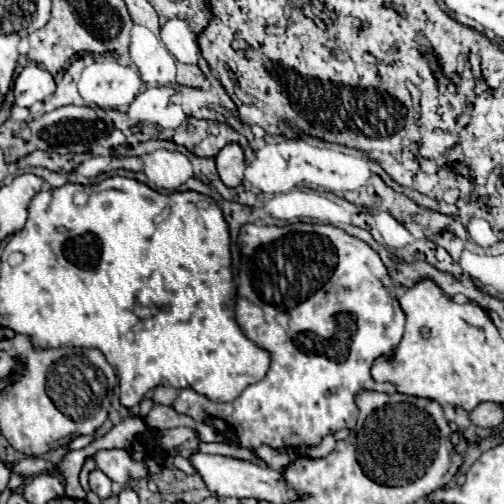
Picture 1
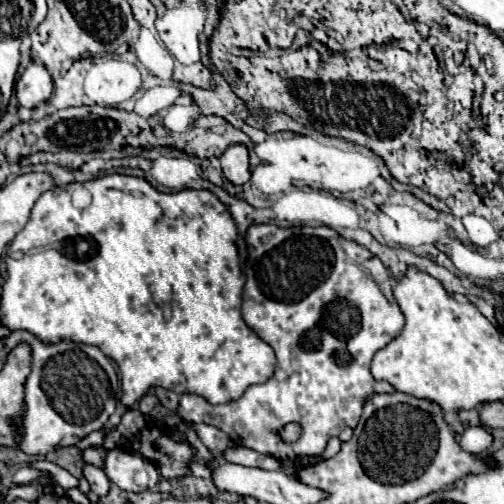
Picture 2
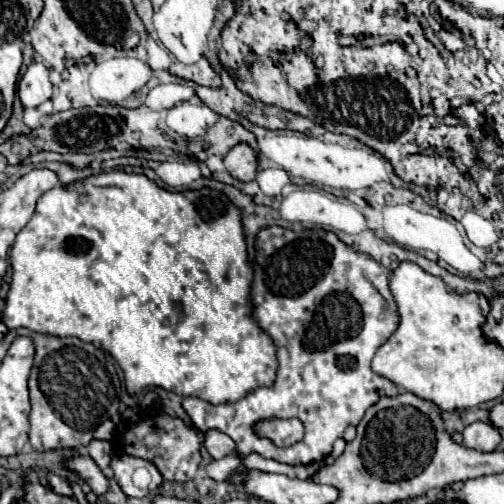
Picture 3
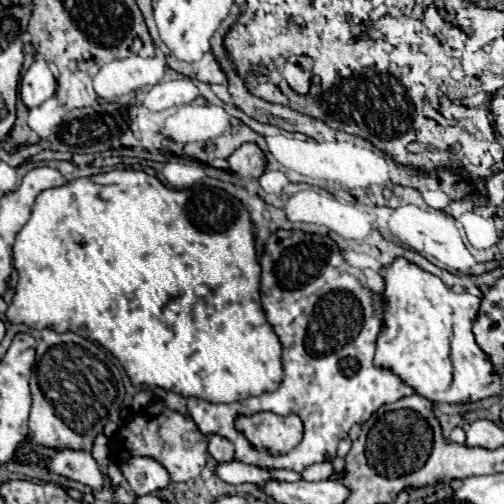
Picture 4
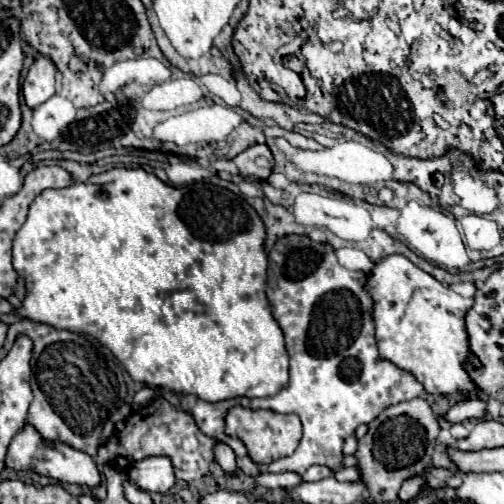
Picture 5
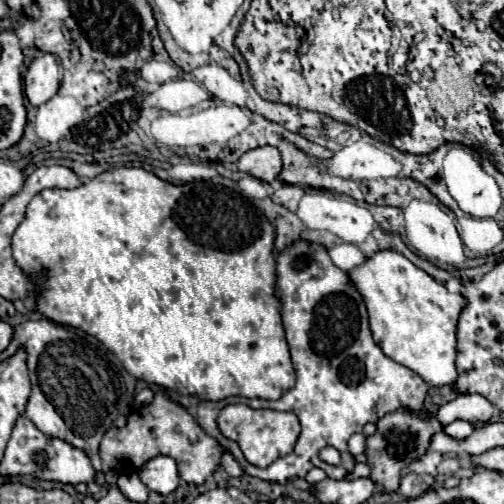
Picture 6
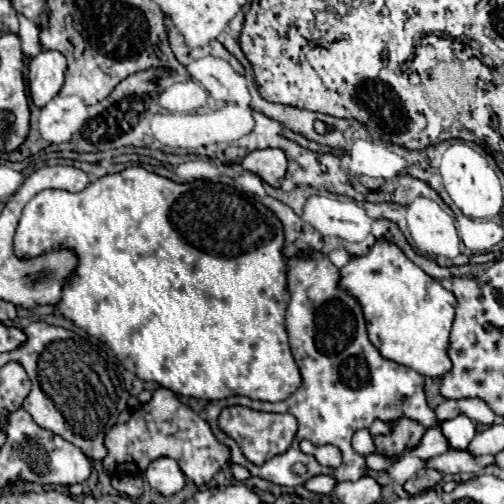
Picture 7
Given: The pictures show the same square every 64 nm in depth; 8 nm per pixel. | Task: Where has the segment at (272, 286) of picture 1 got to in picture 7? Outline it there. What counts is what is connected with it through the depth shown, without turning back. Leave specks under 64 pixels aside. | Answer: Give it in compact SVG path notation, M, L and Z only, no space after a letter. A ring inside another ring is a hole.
M316 252L316 256L294 256L286 260L286 284L290 292L290 304L286 308L286 332L290 338L290 348L294 360L302 374L300 388L290 394L282 402L262 402L250 400L246 396L230 396L224 400L210 402L204 410L204 418L208 420L214 436L226 444L232 452L232 462L250 470L252 476L270 480L280 486L296 486L304 484L308 478L316 474L328 474L336 480L358 480L366 476L366 462L360 454L356 454L350 446L350 440L356 430L368 428L376 418L396 420L396 418L412 418L422 422L426 428L438 424L436 414L428 408L424 398L424 378L408 366L386 360L378 348L368 340L366 320L358 300L340 288L340 270L328 260L326 254ZM242 404L254 410L264 412L290 412L298 420L296 444L292 448L262 466L250 464L238 444L228 438L222 430L218 430L218 414L226 406ZM310 440L314 446L332 444L342 452L342 466L324 468L316 462L314 456L304 454L300 450L300 442ZM294 464L304 464L306 474L292 474Z

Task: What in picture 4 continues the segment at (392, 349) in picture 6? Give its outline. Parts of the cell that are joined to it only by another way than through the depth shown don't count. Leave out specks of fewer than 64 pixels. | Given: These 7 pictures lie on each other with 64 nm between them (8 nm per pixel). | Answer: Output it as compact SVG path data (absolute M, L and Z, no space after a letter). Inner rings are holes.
M396 258L390 266L386 266L384 280L386 280L384 294L388 298L388 310L386 310L384 330L378 338L374 364L378 368L388 368L392 374L400 376L404 384L414 388L416 394L432 402L470 404L470 402L498 396L502 390L500 374L494 372L492 362L488 360L488 354L476 344L472 334L472 324L478 316L480 298L474 294L452 292L438 276L424 272L422 268L408 262L406 258Z

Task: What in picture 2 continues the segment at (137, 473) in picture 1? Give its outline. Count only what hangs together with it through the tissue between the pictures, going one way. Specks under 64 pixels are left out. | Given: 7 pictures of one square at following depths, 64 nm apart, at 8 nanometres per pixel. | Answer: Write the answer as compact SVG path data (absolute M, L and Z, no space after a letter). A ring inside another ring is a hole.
M122 448L106 452L102 470L118 488L126 492L150 490L158 484L160 478L158 468L150 460L144 460L142 456L136 456Z

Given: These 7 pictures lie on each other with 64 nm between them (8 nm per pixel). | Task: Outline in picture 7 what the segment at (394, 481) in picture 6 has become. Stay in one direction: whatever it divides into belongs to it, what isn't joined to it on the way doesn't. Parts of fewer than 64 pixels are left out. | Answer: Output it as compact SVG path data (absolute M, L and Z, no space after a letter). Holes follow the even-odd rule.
M400 418L390 422L390 432L384 436L374 436L376 454L382 454L390 460L396 460L406 448L416 448L420 444L420 436L424 436L426 428L410 418Z

